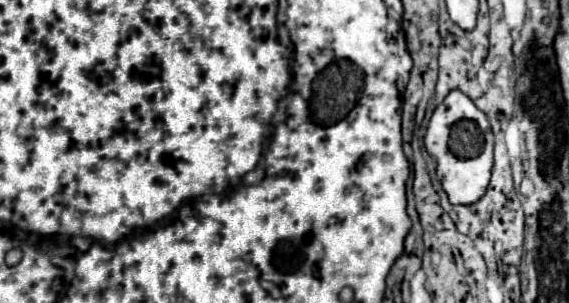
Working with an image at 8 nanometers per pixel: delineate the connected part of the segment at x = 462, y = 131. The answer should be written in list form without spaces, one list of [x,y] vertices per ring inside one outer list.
[[[461,90],[449,96],[435,108],[427,132],[425,150],[437,160],[437,178],[451,204],[473,204],[489,186],[493,166],[493,134],[487,116]]]

